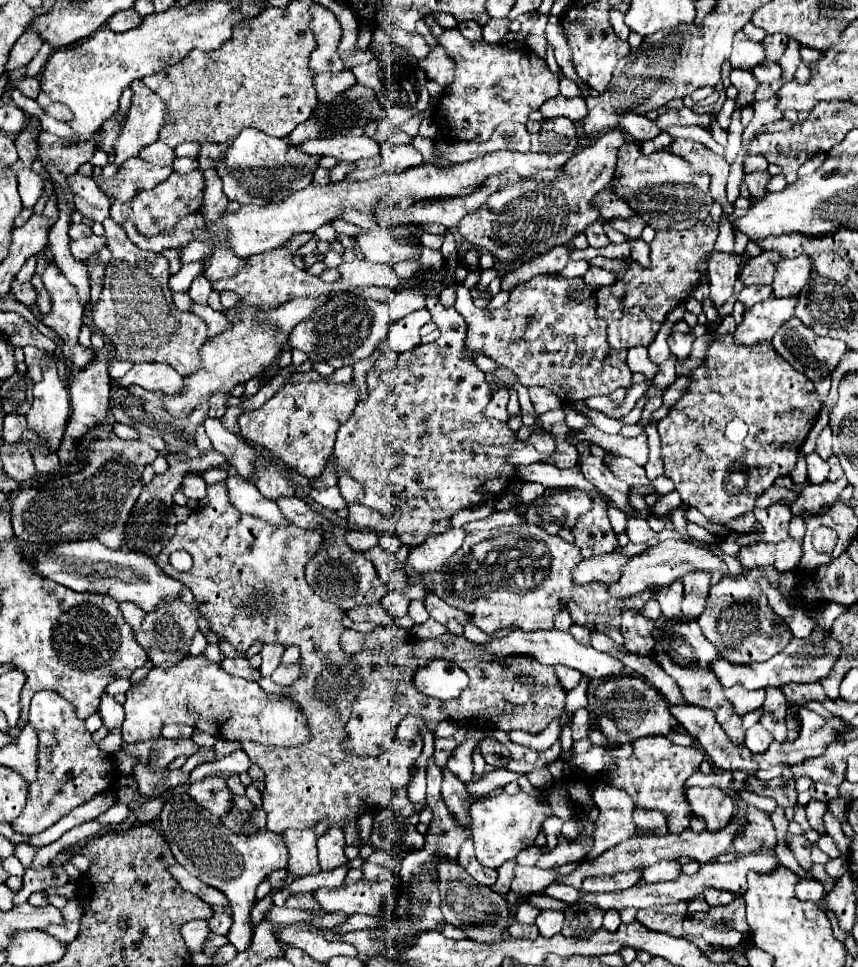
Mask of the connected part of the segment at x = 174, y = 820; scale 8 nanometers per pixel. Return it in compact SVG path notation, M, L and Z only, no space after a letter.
M137 764L135 770L133 770L133 778L137 782L137 790L141 796L151 796L155 794L155 798L163 800L163 810L161 810L161 816L159 816L159 822L161 822L161 834L165 836L175 860L187 868L195 878L199 878L201 882L205 882L207 886L213 886L217 890L221 890L227 900L229 900L229 906L233 910L233 926L227 934L229 942L239 950L247 950L247 946L251 944L251 938L253 938L253 926L251 926L251 906L255 904L255 888L275 870L281 870L287 866L287 848L285 844L281 842L281 834L275 834L275 832L269 832L269 830L263 830L255 836L237 836L233 834L231 830L227 830L221 820L213 814L209 814L207 810L203 810L191 796L183 796L179 792L173 792L173 790L161 790L161 784L163 780L169 776L169 768L157 768L157 766L151 766L151 764Z

